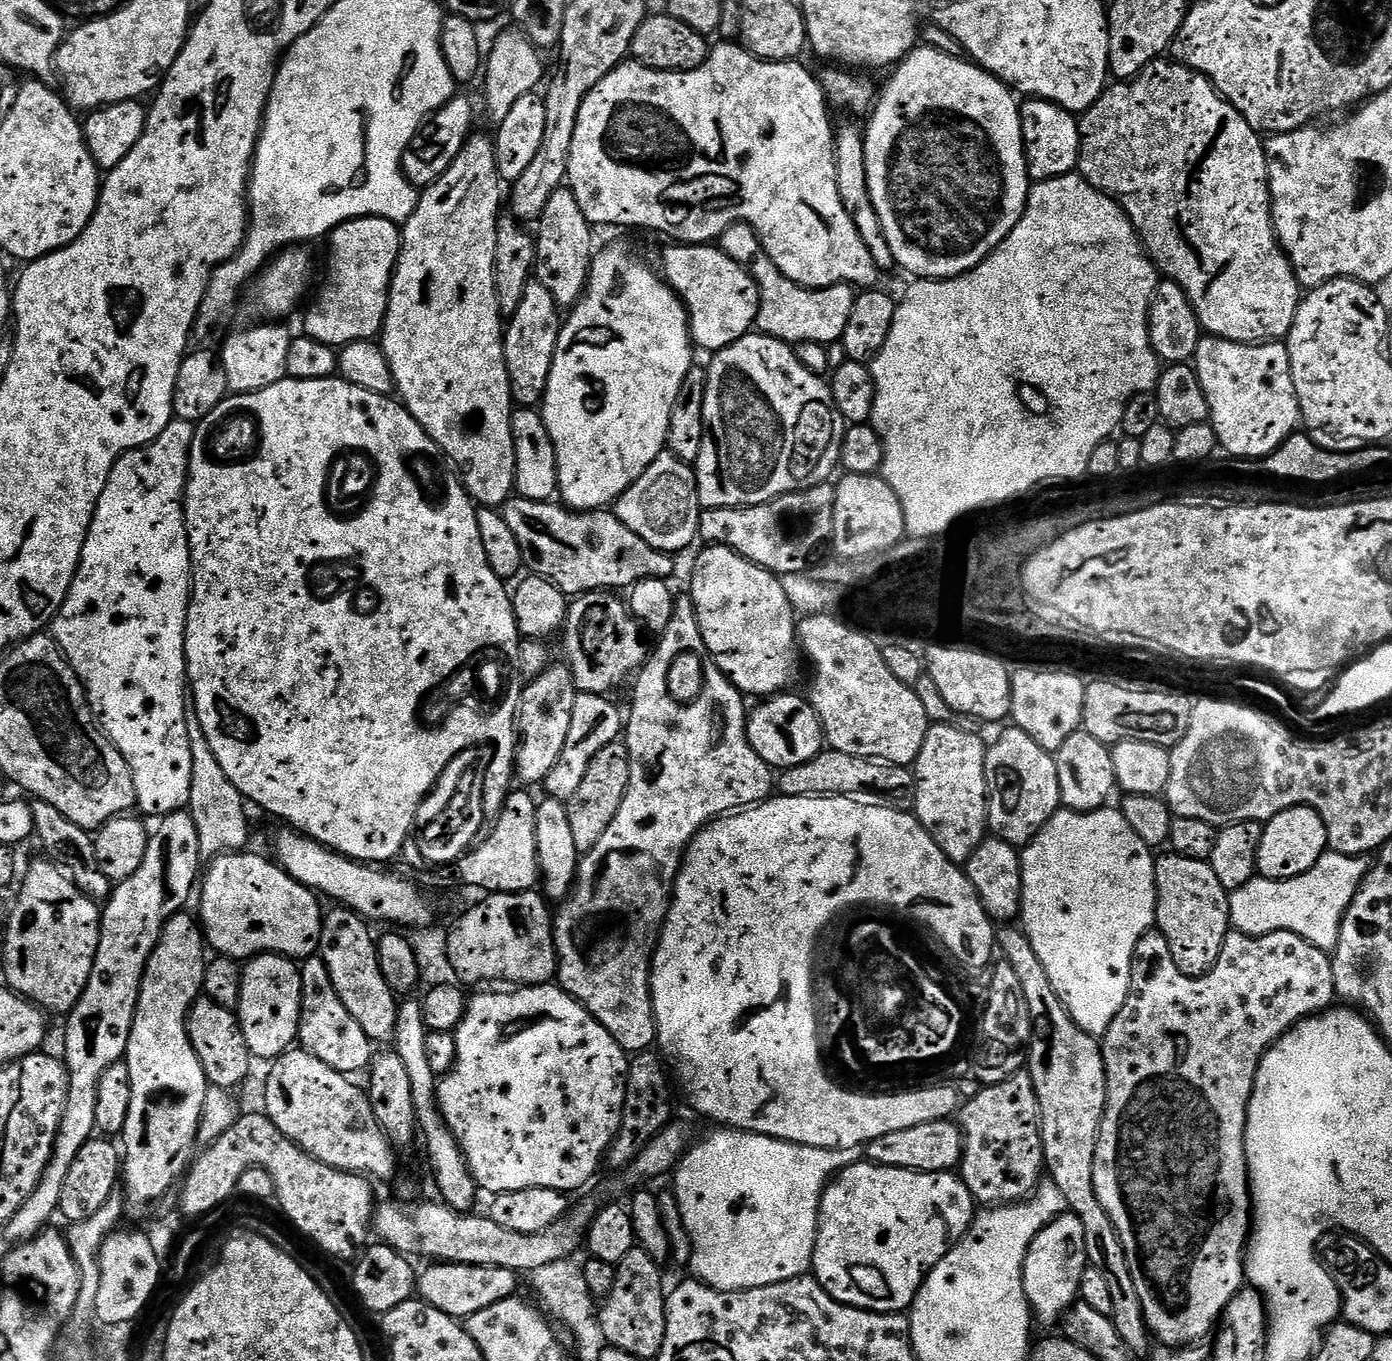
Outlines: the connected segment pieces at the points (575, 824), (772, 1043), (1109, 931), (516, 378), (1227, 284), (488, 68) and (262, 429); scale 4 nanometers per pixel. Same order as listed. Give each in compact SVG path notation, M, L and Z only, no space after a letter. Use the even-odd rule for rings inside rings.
M623 742L602 746L602 750L594 754L594 762L590 762L590 767L586 769L586 778L582 778L578 790L574 790L574 798L567 801L574 846L578 846L581 854L594 850L602 834L606 834L610 822L614 822L614 814L618 814L618 806L622 806L629 782L628 748Z
M773 795L762 804L721 816L705 826L689 844L684 863L676 873L672 907L664 919L660 940L652 954L652 1009L656 1015L656 1039L659 1051L676 1063L676 1076L688 1095L689 1106L701 1112L706 1119L717 1120L720 1123L717 1125L725 1129L757 1132L759 1136L815 1148L859 1148L867 1146L874 1138L882 1138L882 1134L894 1134L894 1130L910 1130L910 1126L922 1126L922 1122L938 1122L955 1117L961 1107L959 1091L948 1084L912 1088L909 1092L899 1090L891 1096L892 1100L864 1100L864 1096L836 1092L832 1077L826 1071L825 1061L824 1064L820 1061L820 1024L816 1021L816 992L812 989L812 955L816 952L816 939L820 931L823 928L825 931L831 925L836 908L850 906L852 900L885 900L886 906L912 908L916 916L924 916L924 920L934 926L934 931L940 932L941 938L948 940L952 952L956 952L960 960L965 960L967 964L981 964L983 969L993 963L992 952L994 956L997 951L994 921L977 898L965 869L942 854L934 838L930 838L912 812L899 812L880 802L863 804L860 800L863 799L851 796Z
M1105 806L1096 812L1061 810L1055 816L1050 817L1044 829L1023 849L1020 865L1022 866L1022 886L1024 887L1020 903L1020 916L1022 921L1024 920L1022 931L1030 938L1030 946L1034 946L1034 954L1038 954L1042 966L1046 966L1046 975L1050 978L1050 986L1054 986L1054 990L1066 1006L1070 1018L1074 1018L1074 1022L1078 1022L1078 1026L1082 1026L1082 1030L1086 1030L1086 1034L1102 1038L1106 1034L1110 1022L1114 1022L1118 1010L1122 1010L1128 997L1134 950L1140 939L1146 933L1153 931L1156 922L1156 860L1153 849L1148 848L1146 842L1142 842L1142 838L1138 838L1138 834L1134 834L1134 830L1130 830L1126 818L1115 807Z
M529 280L526 294L522 294L522 302L518 302L518 310L514 310L504 329L506 370L512 387L512 399L519 407L536 408L543 401L561 327L562 309L556 304L554 294L550 294L540 280Z
M1171 58L1155 60L1131 80L1116 82L1105 87L1104 92L1094 102L1094 106L1090 106L1088 111L1079 117L1078 123L1080 126L1079 175L1083 176L1086 182L1090 182L1090 186L1094 186L1120 205L1120 209L1127 214L1130 222L1139 232L1144 251L1152 263L1167 279L1178 282L1178 286L1186 290L1201 329L1209 336L1226 338L1230 342L1239 344L1283 341L1294 326L1296 311L1302 299L1302 289L1292 269L1292 263L1288 261L1280 241L1276 239L1276 227L1272 224L1272 195L1268 189L1268 163L1264 153L1266 144L1261 133L1253 130L1250 122L1246 122L1246 118L1242 118L1242 114L1234 110L1234 106L1230 106L1230 102L1216 91L1214 85L1204 75L1193 68L1187 68L1184 64L1177 64Z
M511 26L496 36L496 41L486 52L486 63L482 69L484 80L484 104L488 107L488 120L492 126L501 124L518 102L518 98L537 91L545 83L544 60L541 49L519 27Z
M285 378L279 380L274 386L266 386L257 392L242 392L229 395L206 418L198 421L198 430L192 434L192 449L188 455L188 484L184 488L184 521L188 531L188 545L192 551L192 599L188 601L188 625L184 631L184 659L188 661L187 683L190 685L190 703L198 710L198 722L202 726L202 734L206 734L206 742L210 742L210 750L218 758L218 766L226 770L226 778L238 786L240 793L244 795L245 801L257 804L260 808L265 808L272 816L277 816L280 820L285 820L285 825L291 826L295 831L303 832L305 836L323 844L325 848L339 852L341 856L347 856L350 860L357 862L371 862L373 865L383 865L383 860L392 860L404 848L404 843L408 840L408 835L414 832L414 822L418 814L418 808L422 801L435 787L437 780L446 770L447 764L456 755L475 750L484 750L491 747L493 750L493 760L487 763L486 772L491 774L491 780L484 788L485 797L500 796L507 797L510 791L508 780L500 776L504 772L504 747L508 744L508 728L504 725L504 716L496 712L491 716L488 712L480 710L480 700L476 696L467 696L464 688L456 684L456 671L475 654L479 648L512 648L519 649L521 642L520 626L515 620L515 610L513 608L513 597L509 589L506 590L505 581L490 570L490 562L486 562L486 550L482 550L482 534L478 534L478 518L476 517L478 508L471 496L465 490L464 485L453 465L447 456L440 451L440 447L426 434L426 430L411 414L399 399L392 396L374 394L362 386L354 386L343 378L333 378L331 380L294 380ZM343 444L360 444L368 452L378 454L382 462L379 468L380 492L377 500L368 502L363 510L357 511L353 520L339 520L336 512L326 510L322 503L322 489L324 488L324 471L332 461L332 452L338 451Z

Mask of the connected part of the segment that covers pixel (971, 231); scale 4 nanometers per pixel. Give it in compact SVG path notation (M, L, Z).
M927 46L913 48L899 64L895 65L892 74L888 85L882 88L867 117L867 119L869 118L868 128L866 124L863 129L864 145L866 146L866 178L870 186L870 198L874 202L874 210L878 210L878 218L882 222L886 242L890 242L890 250L894 254L897 265L901 269L904 267L912 278L949 280L978 267L1007 238L1010 230L1014 230L1014 226L1018 226L1018 222L1022 218L1024 207L1028 201L1030 181L1024 157L1020 104L1013 89L1009 88L1007 84L1003 84L997 76L985 72L975 62L969 62L959 56L942 54L937 48Z

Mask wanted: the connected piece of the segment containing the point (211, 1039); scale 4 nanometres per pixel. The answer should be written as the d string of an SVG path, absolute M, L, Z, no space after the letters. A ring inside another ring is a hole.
M207 998L197 1000L188 1015L188 1033L194 1054L198 1054L198 1062L202 1062L202 1070L211 1087L236 1090L251 1074L254 1057L250 1046L246 1046L246 1034L242 1034L239 1015L233 1009L218 1006L218 1002Z

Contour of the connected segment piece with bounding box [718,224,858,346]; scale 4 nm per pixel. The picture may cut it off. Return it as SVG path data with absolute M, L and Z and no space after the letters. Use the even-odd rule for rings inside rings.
M749 224L730 226L720 235L718 247L727 256L734 258L734 262L744 265L752 273L754 282L760 291L760 309L756 315L755 327L765 336L773 336L793 346L802 342L818 342L827 346L837 343L843 337L846 322L850 322L850 310L854 310L854 302L858 295L857 289L853 285L835 284L829 288L804 288L801 284L795 284L782 274L782 270L778 270L778 266L774 266L774 262L766 255L764 247L760 245L756 231Z

